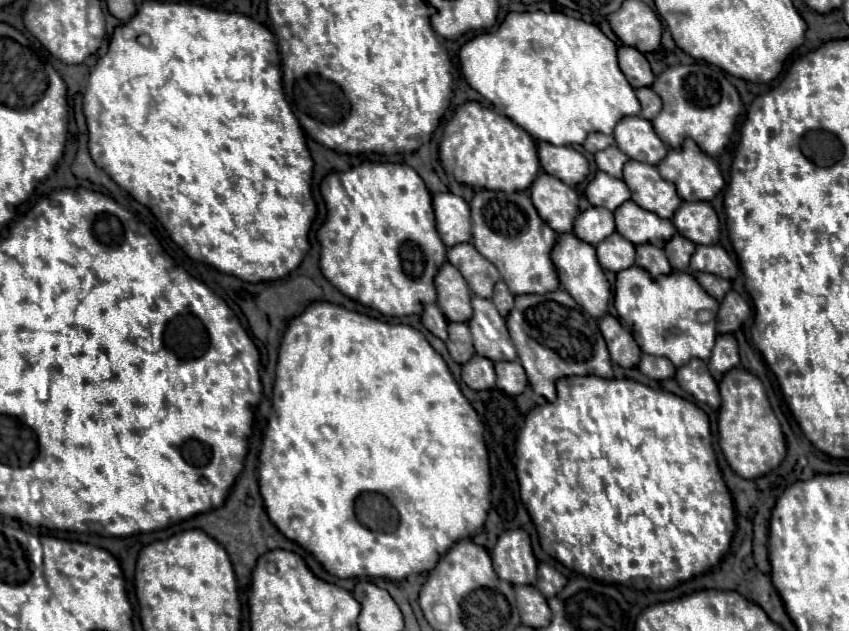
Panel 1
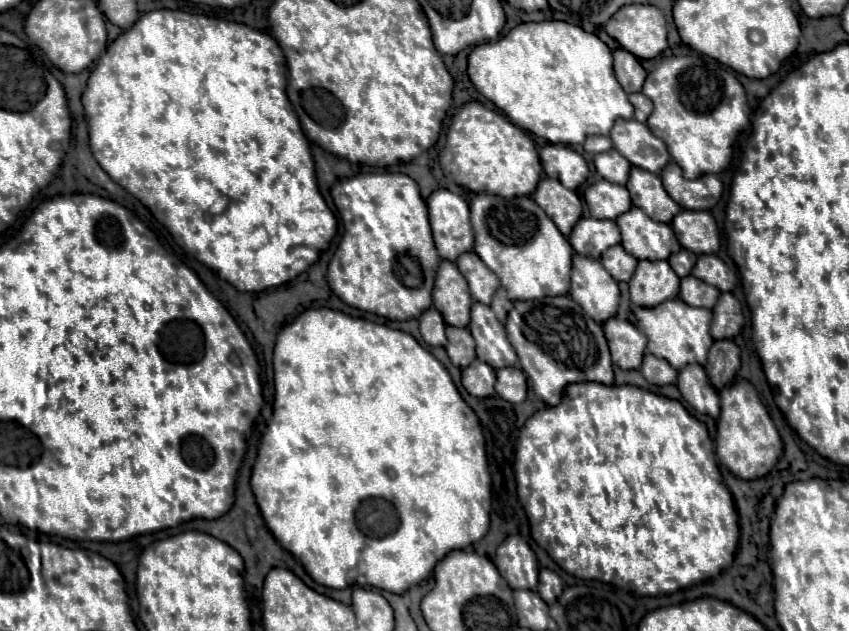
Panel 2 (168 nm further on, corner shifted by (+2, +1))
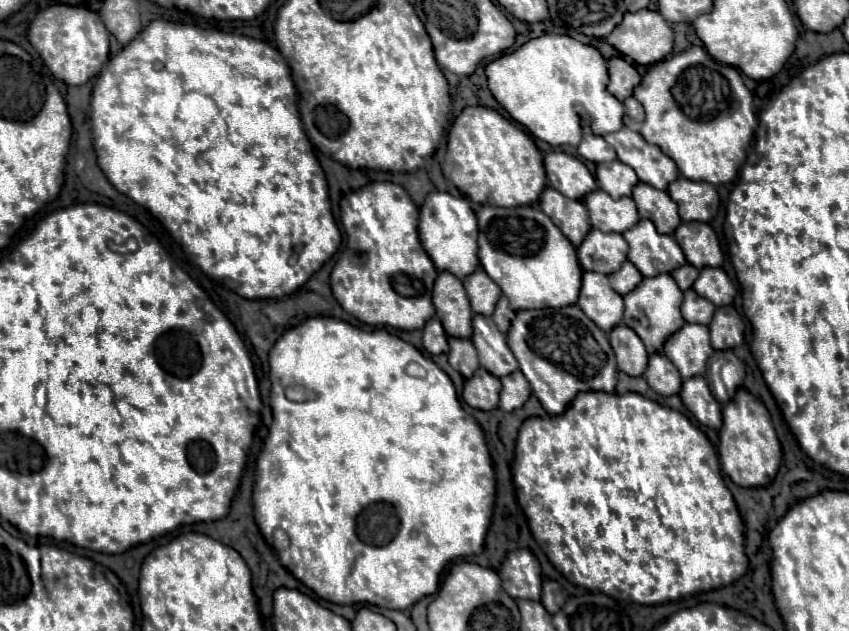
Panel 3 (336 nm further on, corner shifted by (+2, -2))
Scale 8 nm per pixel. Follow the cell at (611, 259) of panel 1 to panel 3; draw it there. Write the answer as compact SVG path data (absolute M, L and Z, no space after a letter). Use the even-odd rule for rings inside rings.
M630 261L622 263L622 267L618 271L614 271L614 275L608 275L608 277L610 277L614 291L618 291L620 295L630 293L642 281L642 273Z

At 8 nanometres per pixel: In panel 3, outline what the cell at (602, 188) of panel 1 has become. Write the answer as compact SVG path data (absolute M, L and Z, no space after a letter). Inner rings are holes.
M596 189L586 197L586 207L592 227L606 233L624 233L640 219L636 203L630 197L612 199L602 189Z

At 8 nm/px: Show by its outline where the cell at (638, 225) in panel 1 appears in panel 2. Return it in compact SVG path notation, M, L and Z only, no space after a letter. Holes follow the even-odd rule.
M630 208L630 212L618 216L616 224L622 232L624 250L636 260L668 260L670 254L682 250L672 228L650 220L642 208Z

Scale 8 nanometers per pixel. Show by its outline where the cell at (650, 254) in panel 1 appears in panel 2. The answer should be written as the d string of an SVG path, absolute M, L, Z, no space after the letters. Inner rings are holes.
M640 260L632 280L628 282L632 308L654 308L666 300L678 298L678 284L680 278L666 260Z

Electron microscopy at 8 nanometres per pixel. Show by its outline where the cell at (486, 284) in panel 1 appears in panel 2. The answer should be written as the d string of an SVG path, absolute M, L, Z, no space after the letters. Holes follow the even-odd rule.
M466 252L466 256L460 256L456 266L470 286L470 296L476 302L490 304L492 294L500 286L500 280L494 276L494 272L490 272L490 268L486 268L474 252Z

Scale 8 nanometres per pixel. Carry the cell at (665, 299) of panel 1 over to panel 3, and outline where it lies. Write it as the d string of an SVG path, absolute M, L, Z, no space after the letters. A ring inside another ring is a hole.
M684 323L666 339L662 351L678 367L682 379L690 379L694 375L704 375L706 361L714 349L706 325Z

